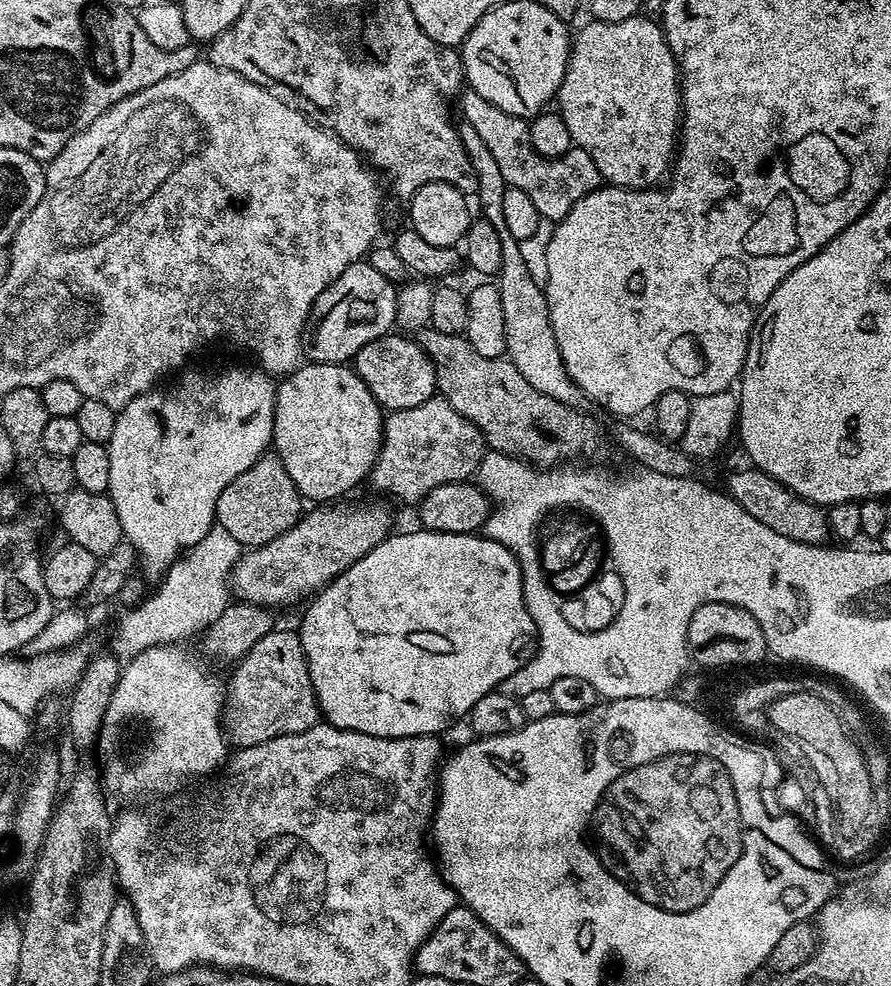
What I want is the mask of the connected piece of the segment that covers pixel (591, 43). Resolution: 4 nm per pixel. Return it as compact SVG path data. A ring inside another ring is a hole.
M631 16L626 18L626 22L592 20L577 36L575 33L568 53L566 74L555 98L562 122L566 122L570 129L573 145L586 150L586 154L594 158L601 181L633 190L659 185L669 175L682 123L680 70L664 37L663 27L657 21L655 24L647 20L646 16Z

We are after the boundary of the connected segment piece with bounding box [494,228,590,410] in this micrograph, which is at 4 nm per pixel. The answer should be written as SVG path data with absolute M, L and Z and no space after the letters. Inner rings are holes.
M507 228L494 230L501 239L502 266L496 275L496 285L501 299L502 318L505 319L507 359L517 367L522 378L534 390L571 408L587 409L590 404L588 397L570 378L561 360L561 352L549 318L548 298L543 287L531 277L530 270L523 261L520 241Z

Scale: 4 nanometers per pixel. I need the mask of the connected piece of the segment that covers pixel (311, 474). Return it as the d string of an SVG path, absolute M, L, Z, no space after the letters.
M315 362L301 363L300 367L294 372L288 373L279 381L276 389L276 409L274 410L274 430L272 431L272 444L274 445L275 455L279 456L286 474L294 482L294 486L300 491L301 497L305 501L316 500L312 502L336 502L339 496L347 494L351 488L356 488L360 483L367 481L372 474L372 467L380 453L380 443L384 441L384 418L380 404L370 394L366 382L348 364L317 364Z

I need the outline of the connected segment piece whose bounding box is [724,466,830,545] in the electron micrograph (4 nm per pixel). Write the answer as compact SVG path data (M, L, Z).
M747 467L730 473L724 488L748 514L753 515L758 522L776 534L781 534L782 537L790 538L792 541L823 545L829 539L827 513L819 505L794 495L789 488L782 486L777 479L760 468Z

